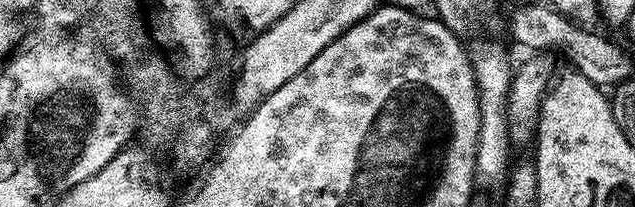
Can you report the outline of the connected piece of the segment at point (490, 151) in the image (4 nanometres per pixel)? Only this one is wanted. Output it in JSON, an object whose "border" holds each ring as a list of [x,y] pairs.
{"border":[[[477,40],[470,44],[471,68],[475,71],[475,88],[479,91],[479,140],[475,150],[475,181],[480,188],[504,186],[509,174],[507,139],[509,140],[509,116],[507,105],[511,94],[513,70],[507,60],[507,51],[493,40]]]}

